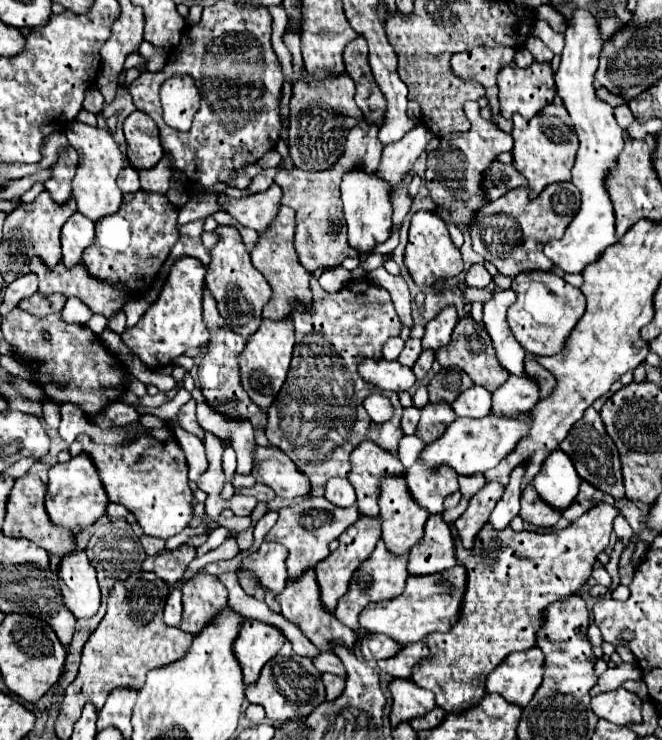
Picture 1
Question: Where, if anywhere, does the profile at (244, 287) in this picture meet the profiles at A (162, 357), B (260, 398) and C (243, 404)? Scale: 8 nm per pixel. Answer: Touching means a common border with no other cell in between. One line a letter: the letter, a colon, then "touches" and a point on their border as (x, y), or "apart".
A: touches (205, 276)
B: touches (257, 330)
C: touches (223, 317)

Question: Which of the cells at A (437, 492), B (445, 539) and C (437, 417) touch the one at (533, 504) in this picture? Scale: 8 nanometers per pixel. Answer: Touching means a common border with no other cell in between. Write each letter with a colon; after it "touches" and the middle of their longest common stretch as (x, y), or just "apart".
A: apart
B: apart
C: apart

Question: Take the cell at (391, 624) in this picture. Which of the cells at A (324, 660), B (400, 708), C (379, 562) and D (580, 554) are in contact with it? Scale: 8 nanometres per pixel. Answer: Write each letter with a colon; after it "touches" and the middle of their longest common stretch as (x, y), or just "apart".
A: apart
B: apart
C: touches (378, 601)
D: touches (461, 604)

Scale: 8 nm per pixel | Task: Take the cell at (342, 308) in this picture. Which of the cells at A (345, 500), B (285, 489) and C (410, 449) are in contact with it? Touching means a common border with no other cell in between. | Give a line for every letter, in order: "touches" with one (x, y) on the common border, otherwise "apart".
A: touches (328, 479)
B: touches (284, 452)
C: touches (398, 445)

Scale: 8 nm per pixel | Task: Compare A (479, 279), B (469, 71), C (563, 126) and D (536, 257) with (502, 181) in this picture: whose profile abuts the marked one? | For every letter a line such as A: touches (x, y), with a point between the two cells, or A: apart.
A: apart
B: apart
C: touches (521, 173)
D: touches (507, 192)

